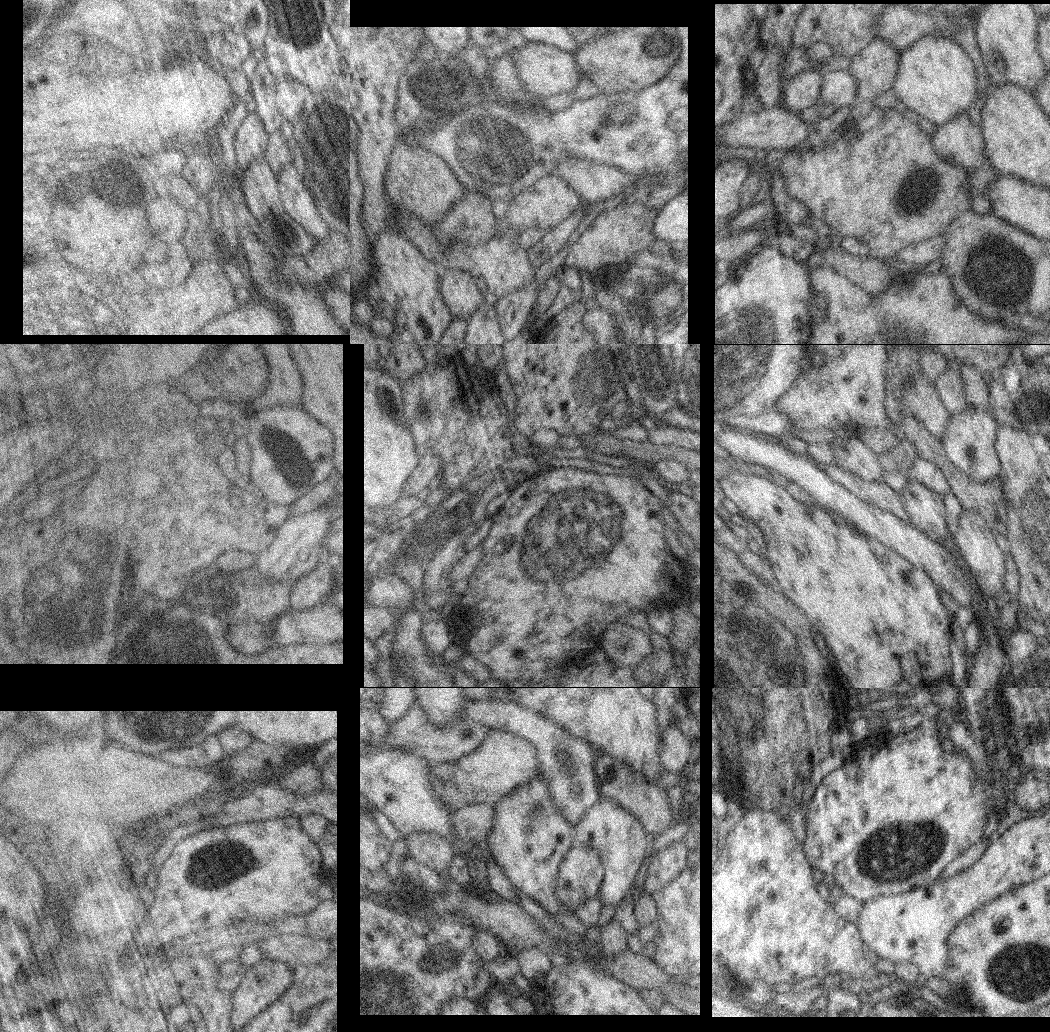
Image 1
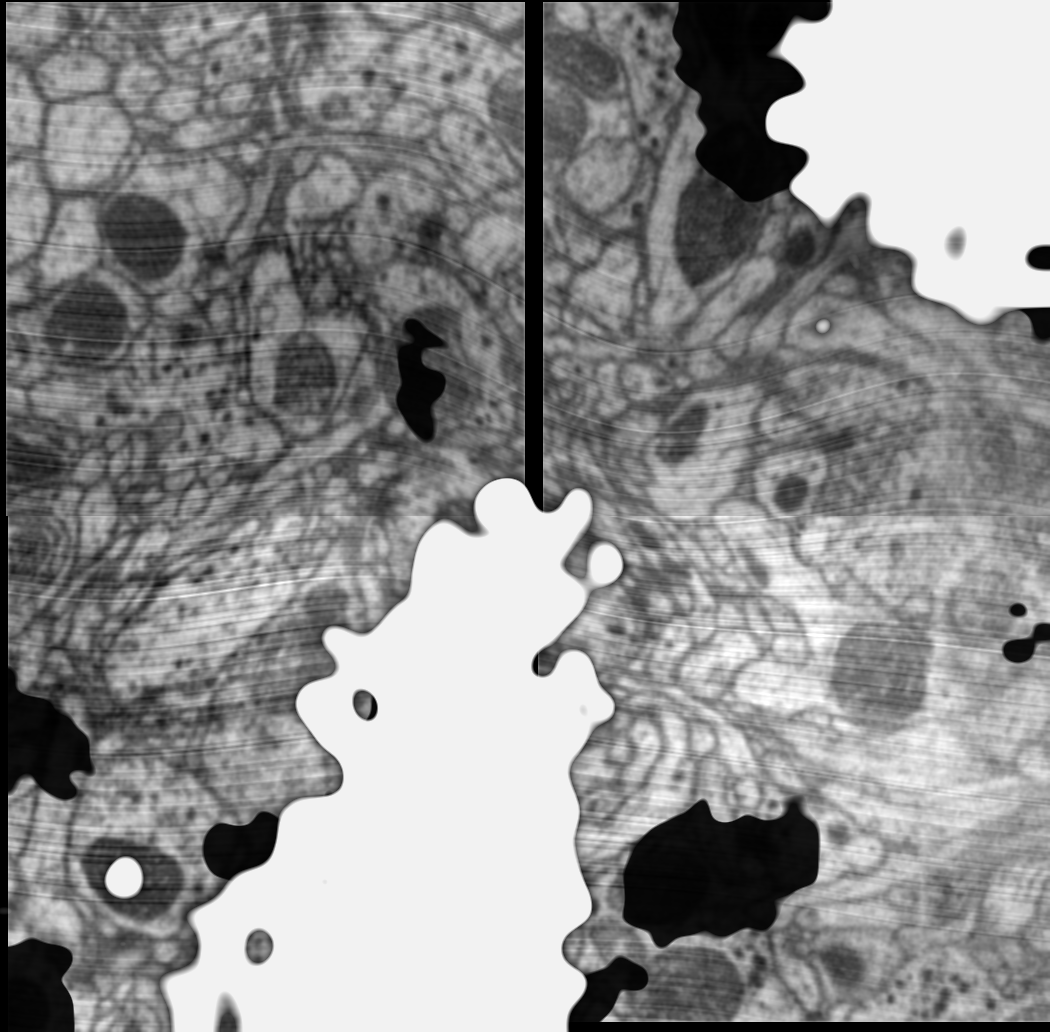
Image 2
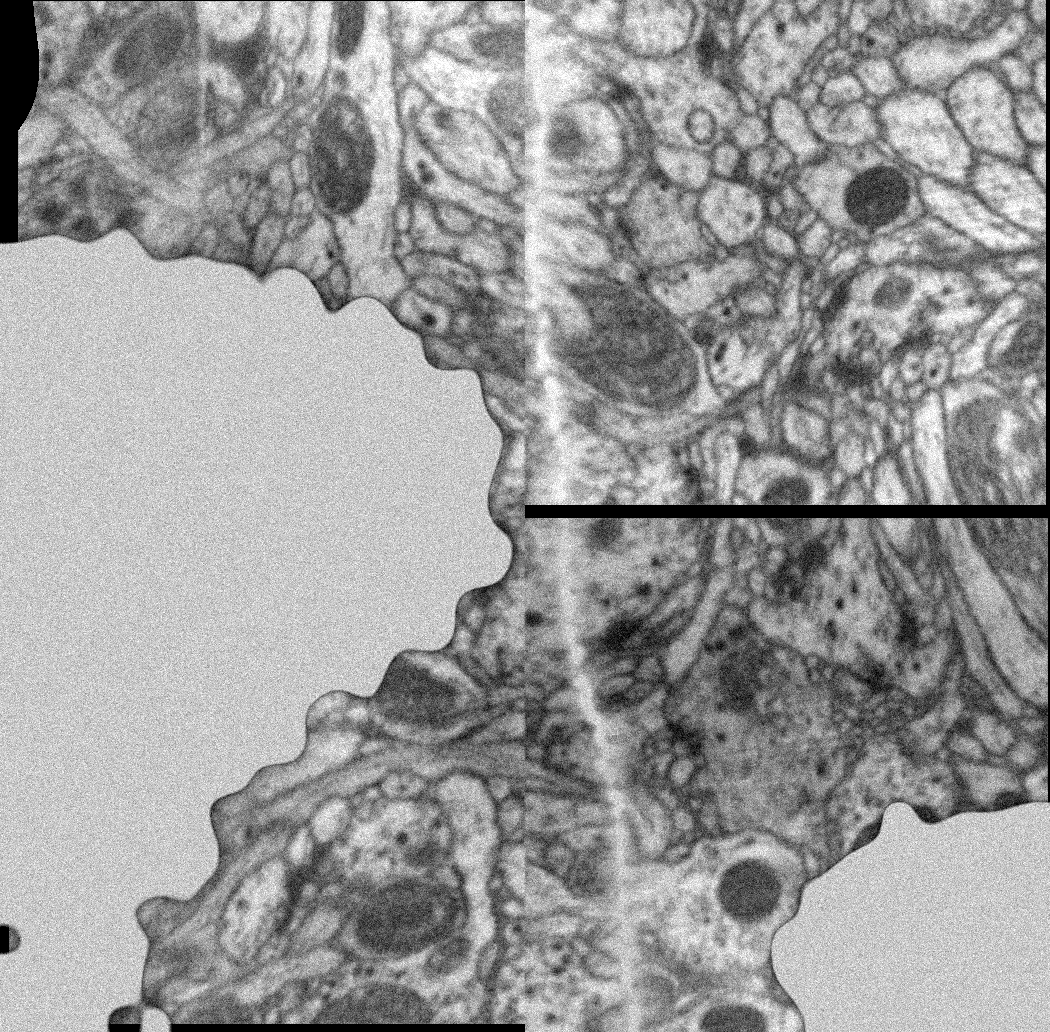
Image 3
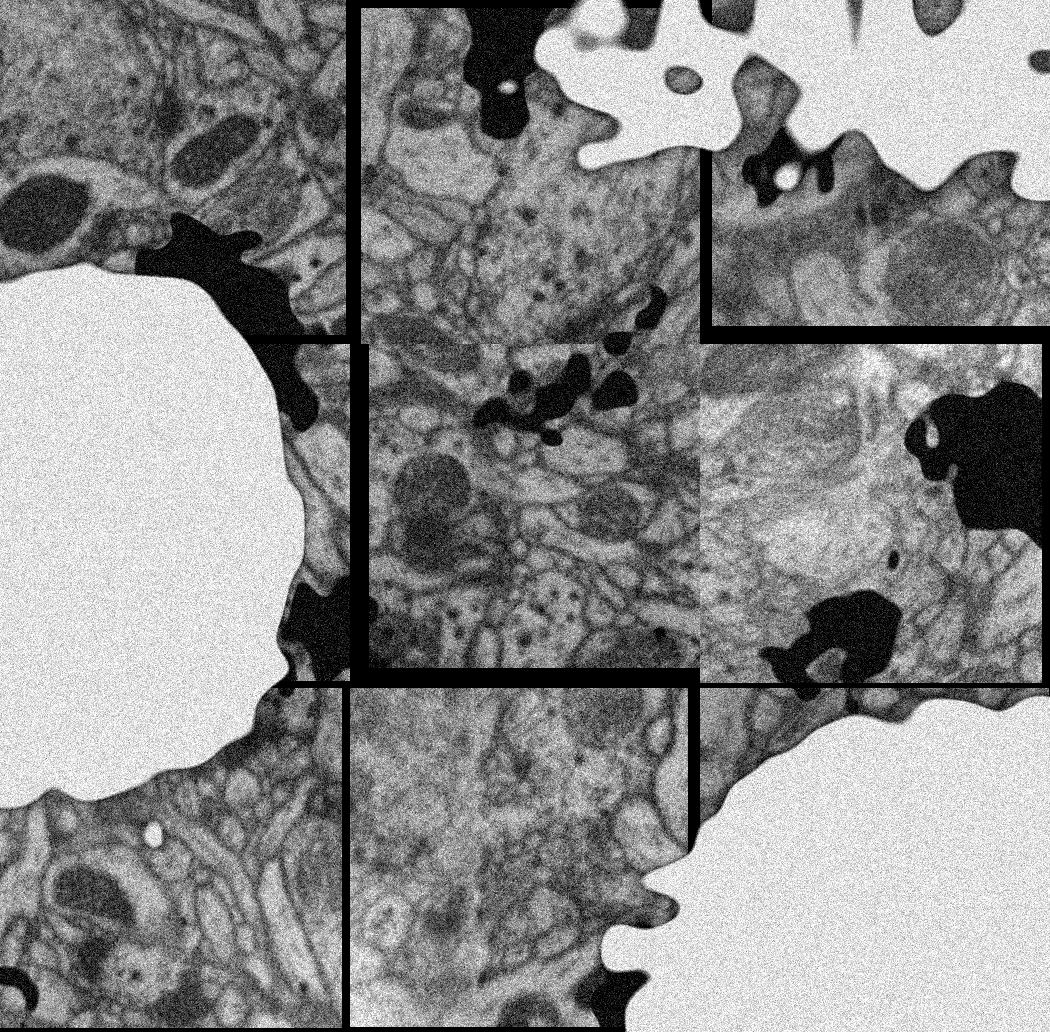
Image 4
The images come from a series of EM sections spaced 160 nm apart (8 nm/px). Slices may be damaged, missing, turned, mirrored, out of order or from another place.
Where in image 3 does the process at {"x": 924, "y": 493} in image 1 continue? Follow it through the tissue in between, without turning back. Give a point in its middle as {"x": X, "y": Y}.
{"x": 890, "y": 487}

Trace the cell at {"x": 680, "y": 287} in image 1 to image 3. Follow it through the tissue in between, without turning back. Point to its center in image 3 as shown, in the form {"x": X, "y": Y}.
{"x": 755, "y": 300}

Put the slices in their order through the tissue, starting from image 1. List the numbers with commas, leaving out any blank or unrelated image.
1, 2, 3, 4

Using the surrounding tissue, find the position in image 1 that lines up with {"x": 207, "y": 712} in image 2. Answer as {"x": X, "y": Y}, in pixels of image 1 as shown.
{"x": 856, "y": 693}

